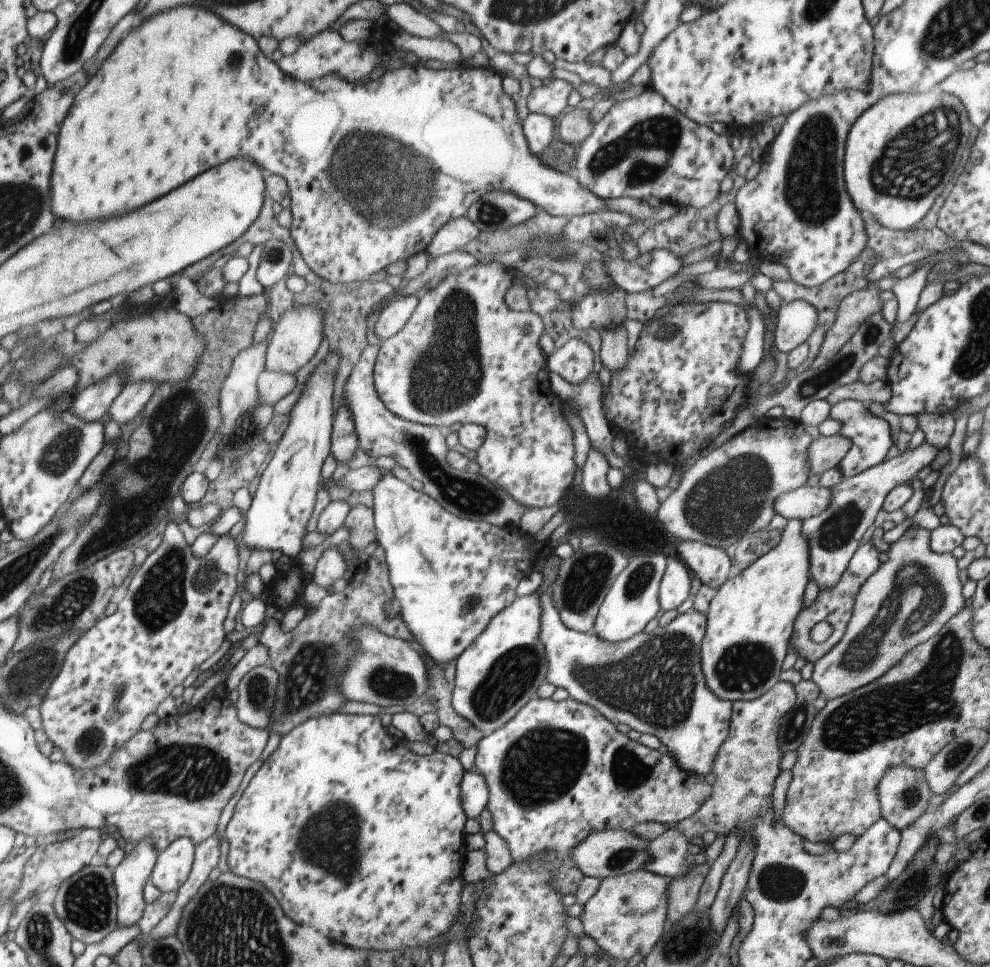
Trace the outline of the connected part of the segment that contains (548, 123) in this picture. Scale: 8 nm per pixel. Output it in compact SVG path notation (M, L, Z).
M531 112L523 121L523 133L530 150L538 155L544 152L556 137L557 119L547 114Z

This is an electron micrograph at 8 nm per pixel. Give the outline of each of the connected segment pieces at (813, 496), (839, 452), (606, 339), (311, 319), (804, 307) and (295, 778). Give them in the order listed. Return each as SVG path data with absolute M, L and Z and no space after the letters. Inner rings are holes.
M816 485L797 488L781 494L775 500L775 511L787 519L800 519L820 514L831 501L831 490Z
M840 433L813 440L809 448L809 463L812 476L817 472L838 467L850 450L851 440Z
M618 325L611 329L600 329L601 349L599 358L602 364L607 366L611 372L619 371L627 363L628 353L628 336L624 325Z
M293 305L276 323L269 336L265 354L265 370L294 374L314 358L324 336L323 309L316 309L315 305Z
M796 299L781 305L777 312L774 346L785 353L794 350L814 332L818 322L818 309L809 302Z
M330 713L308 719L285 734L279 746L262 763L252 777L237 803L234 813L225 829L228 839L228 866L235 875L260 881L280 902L284 914L298 924L314 926L322 930L330 940L350 944L363 951L391 951L410 949L412 946L426 945L438 935L445 936L451 924L458 920L460 898L464 882L462 876L465 854L464 824L467 820L462 808L461 780L464 768L459 758L434 751L429 755L412 752L406 744L393 736L382 725L379 715L359 715Z

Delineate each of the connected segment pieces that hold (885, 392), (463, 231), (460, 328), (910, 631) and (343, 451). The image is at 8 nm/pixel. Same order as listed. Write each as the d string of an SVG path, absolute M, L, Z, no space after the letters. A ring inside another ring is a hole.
M860 380L849 385L835 388L826 398L831 404L844 399L854 399L868 406L870 403L885 405L891 395L891 388L887 380L875 380L866 384Z
M467 216L449 220L427 246L428 254L438 257L453 250L463 249L481 230Z
M485 258L481 262L471 265L465 271L455 275L447 276L435 288L428 289L428 292L419 299L417 307L412 316L406 321L406 324L390 338L382 340L379 348L375 367L373 370L373 379L375 387L384 403L384 406L400 418L420 423L423 425L432 425L434 427L448 427L451 424L476 423L485 428L487 432L483 445L477 450L477 462L480 465L480 473L495 485L501 486L509 495L513 496L518 502L529 506L529 508L541 509L544 506L554 506L562 499L563 492L572 484L574 478L575 460L573 432L569 422L563 415L563 402L552 392L551 384L548 378L547 356L540 348L538 340L545 332L545 324L540 315L530 311L513 311L505 301L508 289L517 281L510 273L508 267L502 262L493 258Z
M922 527L908 528L899 540L889 544L888 560L881 562L879 569L860 586L842 638L814 663L811 679L817 686L819 696L833 699L876 680L912 648L938 634L947 620L964 606L957 559L952 553L934 552L929 543L930 533Z
M341 402L333 416L333 431L331 434L331 453L338 463L348 463L359 447L355 422L350 409Z

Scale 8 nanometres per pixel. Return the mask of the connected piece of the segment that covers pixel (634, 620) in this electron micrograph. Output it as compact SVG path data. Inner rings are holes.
M646 554L646 556L632 556L630 564L618 575L608 591L606 598L600 605L592 632L601 639L615 643L626 640L646 628L646 624L658 614L661 609L659 603L659 586L667 567L667 556L660 554Z

